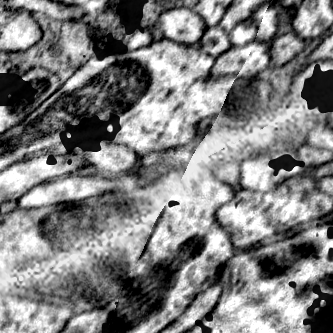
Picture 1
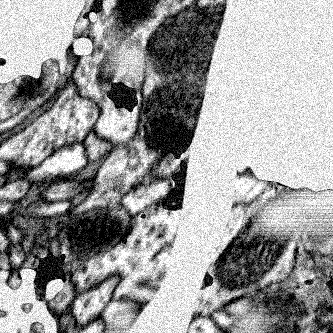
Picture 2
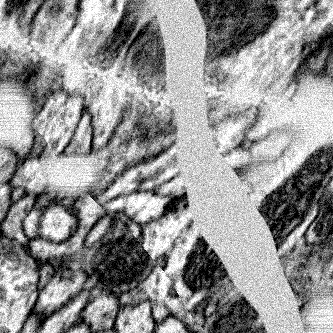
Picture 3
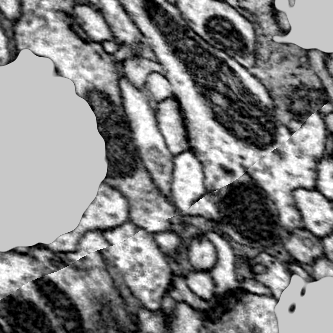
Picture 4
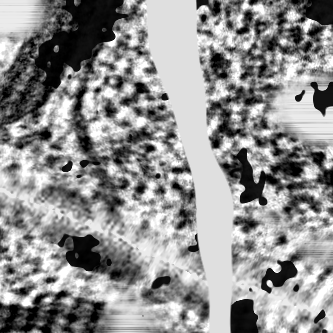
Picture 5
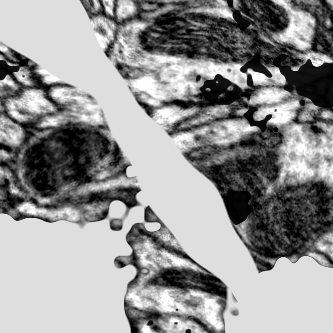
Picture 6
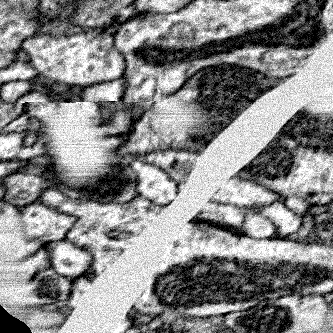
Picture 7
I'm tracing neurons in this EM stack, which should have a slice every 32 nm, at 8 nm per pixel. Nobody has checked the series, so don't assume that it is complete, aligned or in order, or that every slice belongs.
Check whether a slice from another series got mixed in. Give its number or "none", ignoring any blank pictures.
5

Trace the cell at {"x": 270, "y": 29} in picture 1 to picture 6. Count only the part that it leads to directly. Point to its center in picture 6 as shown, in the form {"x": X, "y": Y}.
{"x": 25, "y": 106}

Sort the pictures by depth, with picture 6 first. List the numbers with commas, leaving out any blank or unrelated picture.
6, 3, 7, 4, 2, 1

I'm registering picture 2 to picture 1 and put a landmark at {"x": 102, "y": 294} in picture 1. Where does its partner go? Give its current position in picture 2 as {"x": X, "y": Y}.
{"x": 171, "y": 30}

